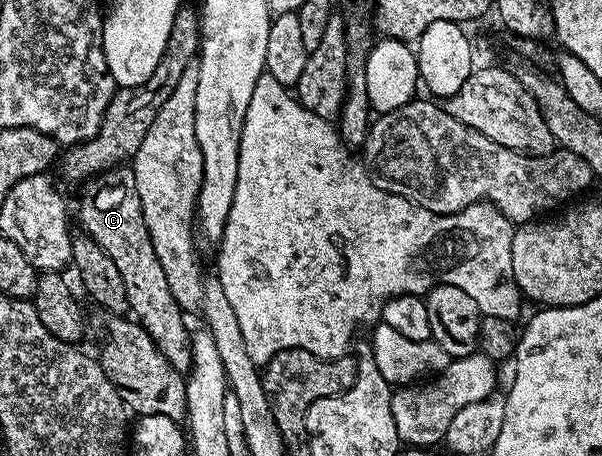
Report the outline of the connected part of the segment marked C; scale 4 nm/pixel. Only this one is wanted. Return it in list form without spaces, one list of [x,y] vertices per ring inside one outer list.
[[[122,164],[104,170],[89,178],[83,189],[81,207],[77,210],[81,217],[80,229],[90,234],[95,244],[99,244],[99,248],[103,248],[107,256],[115,260],[115,268],[119,268],[119,276],[123,276],[123,284],[127,288],[129,309],[135,321],[143,327],[147,336],[151,336],[159,352],[163,352],[165,359],[176,370],[188,371],[191,344],[185,327],[185,314],[167,284],[167,276],[163,276],[163,264],[159,264],[159,256],[155,256],[155,248],[143,220],[143,208],[139,204],[139,188],[135,188],[132,165]]]

